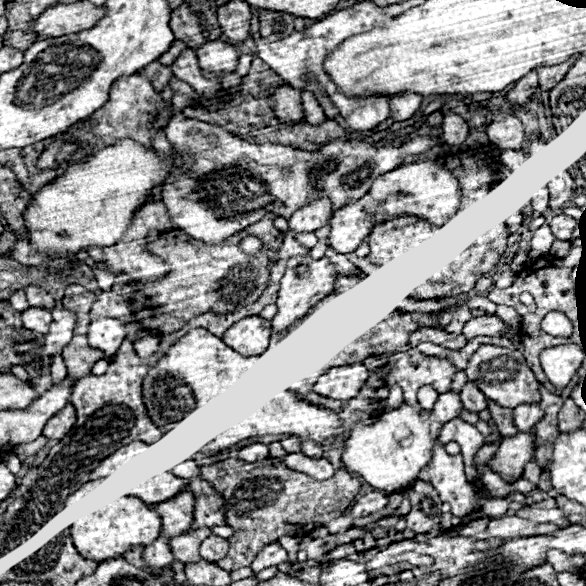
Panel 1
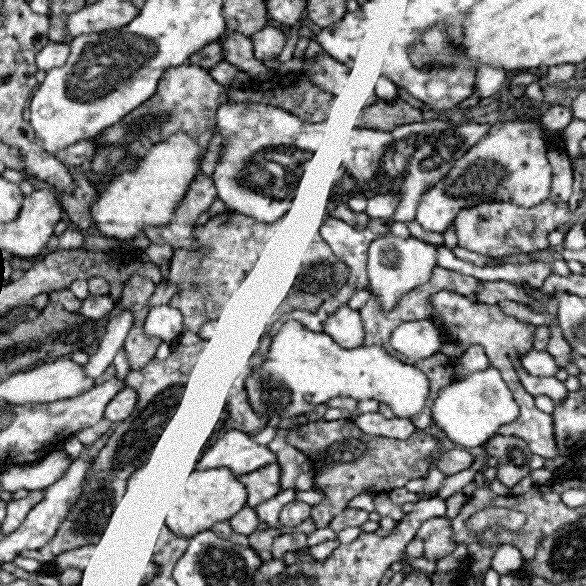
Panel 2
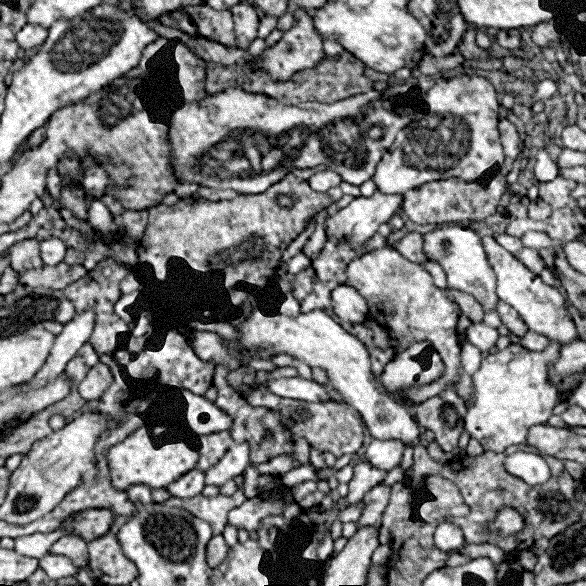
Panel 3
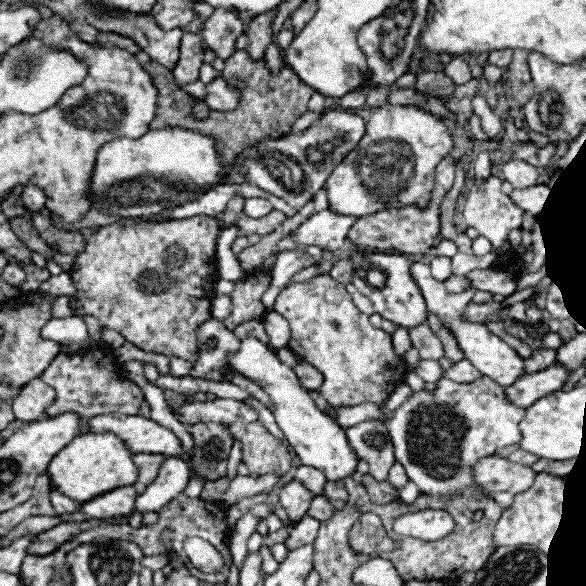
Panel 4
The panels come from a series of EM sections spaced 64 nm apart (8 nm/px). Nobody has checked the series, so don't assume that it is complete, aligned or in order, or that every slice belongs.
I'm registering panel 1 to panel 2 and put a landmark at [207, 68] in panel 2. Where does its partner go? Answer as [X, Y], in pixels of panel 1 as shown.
[155, 81]

